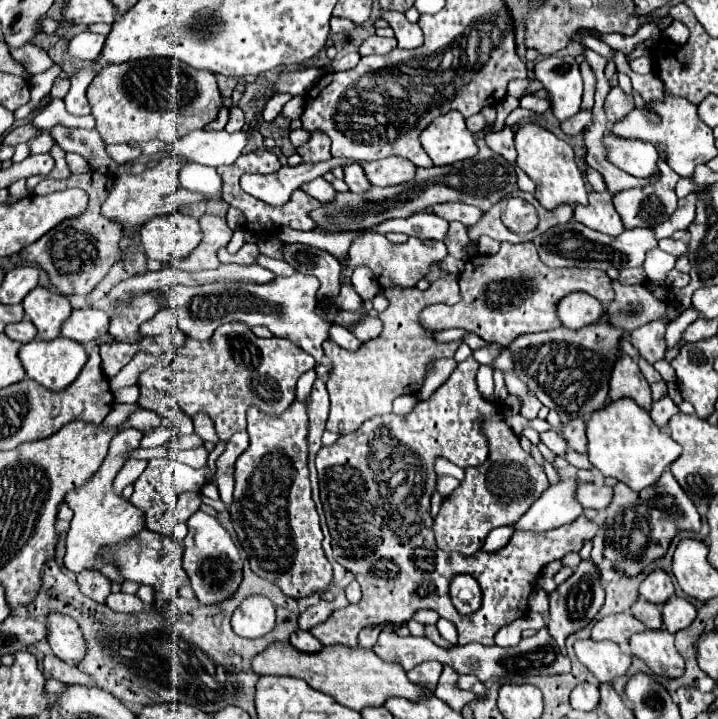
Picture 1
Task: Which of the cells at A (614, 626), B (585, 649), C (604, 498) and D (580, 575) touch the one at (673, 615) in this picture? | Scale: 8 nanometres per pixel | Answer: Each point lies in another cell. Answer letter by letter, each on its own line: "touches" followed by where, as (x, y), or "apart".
A: apart
B: apart
C: apart
D: apart

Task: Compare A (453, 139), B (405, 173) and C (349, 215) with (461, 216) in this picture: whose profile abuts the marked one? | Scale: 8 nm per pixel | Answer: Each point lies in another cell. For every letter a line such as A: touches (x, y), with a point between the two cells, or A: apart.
A: apart
B: apart
C: touches (459, 201)

